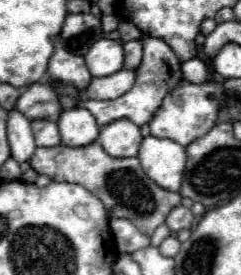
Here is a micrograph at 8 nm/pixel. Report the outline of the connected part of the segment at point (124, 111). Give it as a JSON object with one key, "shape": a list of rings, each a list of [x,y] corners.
{"shape":[[[145,37],[143,39],[143,61],[137,67],[137,81],[135,81],[133,89],[111,101],[79,101],[79,105],[89,109],[99,125],[107,125],[117,119],[129,119],[135,125],[145,125],[151,121],[151,115],[163,101],[163,95],[167,95],[167,91],[171,91],[171,87],[175,87],[175,83],[179,83],[181,77],[183,75],[179,69],[179,59],[173,53],[173,49],[167,43],[163,43],[161,39]]]}

